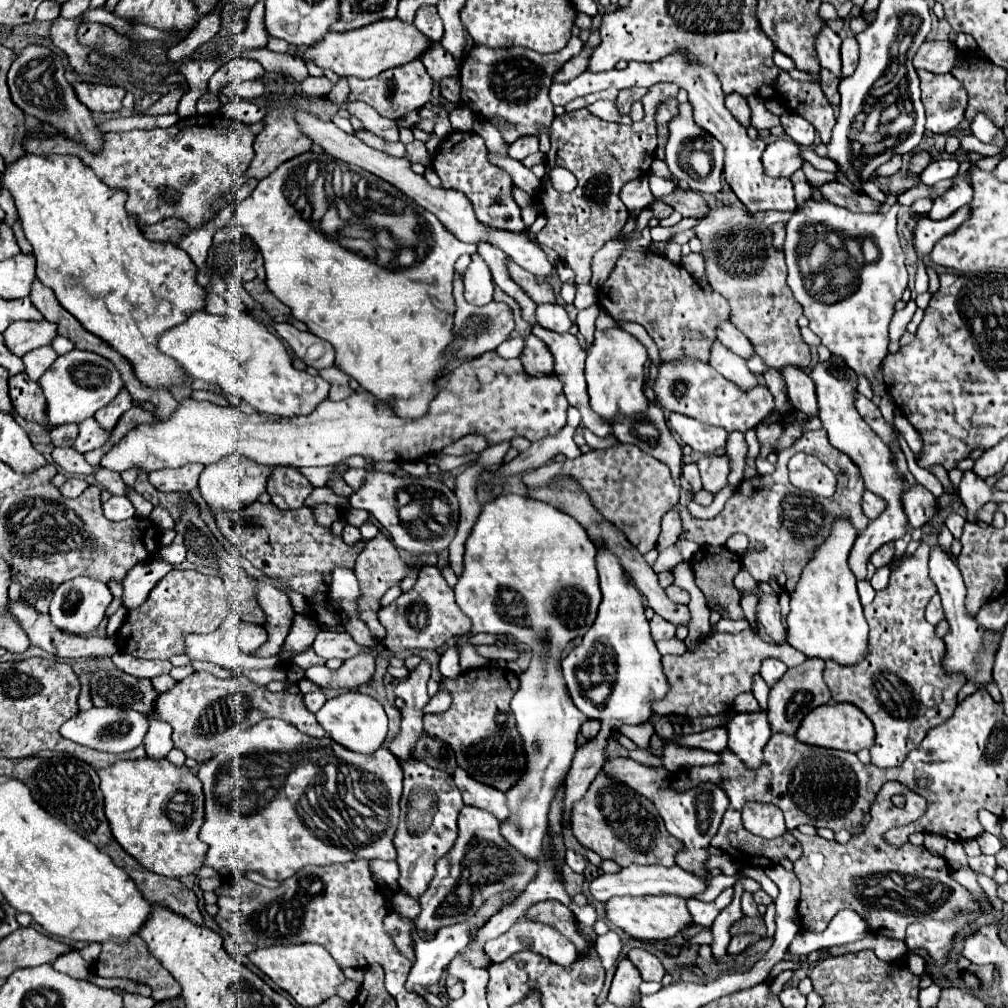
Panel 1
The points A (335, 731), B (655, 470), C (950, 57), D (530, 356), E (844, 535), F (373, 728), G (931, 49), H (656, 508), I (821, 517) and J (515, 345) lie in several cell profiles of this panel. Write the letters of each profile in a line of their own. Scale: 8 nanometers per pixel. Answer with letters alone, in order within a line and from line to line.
A F
B H
C G
D
E
I
J

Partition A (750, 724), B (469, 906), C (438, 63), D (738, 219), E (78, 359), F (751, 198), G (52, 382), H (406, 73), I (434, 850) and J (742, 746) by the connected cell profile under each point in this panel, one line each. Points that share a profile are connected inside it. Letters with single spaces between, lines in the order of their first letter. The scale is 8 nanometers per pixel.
A J
B
C
D
E G
F
H
I

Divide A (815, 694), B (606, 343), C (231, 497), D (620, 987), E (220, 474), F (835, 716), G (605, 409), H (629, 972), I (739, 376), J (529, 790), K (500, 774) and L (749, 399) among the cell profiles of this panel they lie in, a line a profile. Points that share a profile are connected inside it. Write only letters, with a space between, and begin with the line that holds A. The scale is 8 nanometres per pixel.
A
B G
C E
D H
F
I
J
K
L

